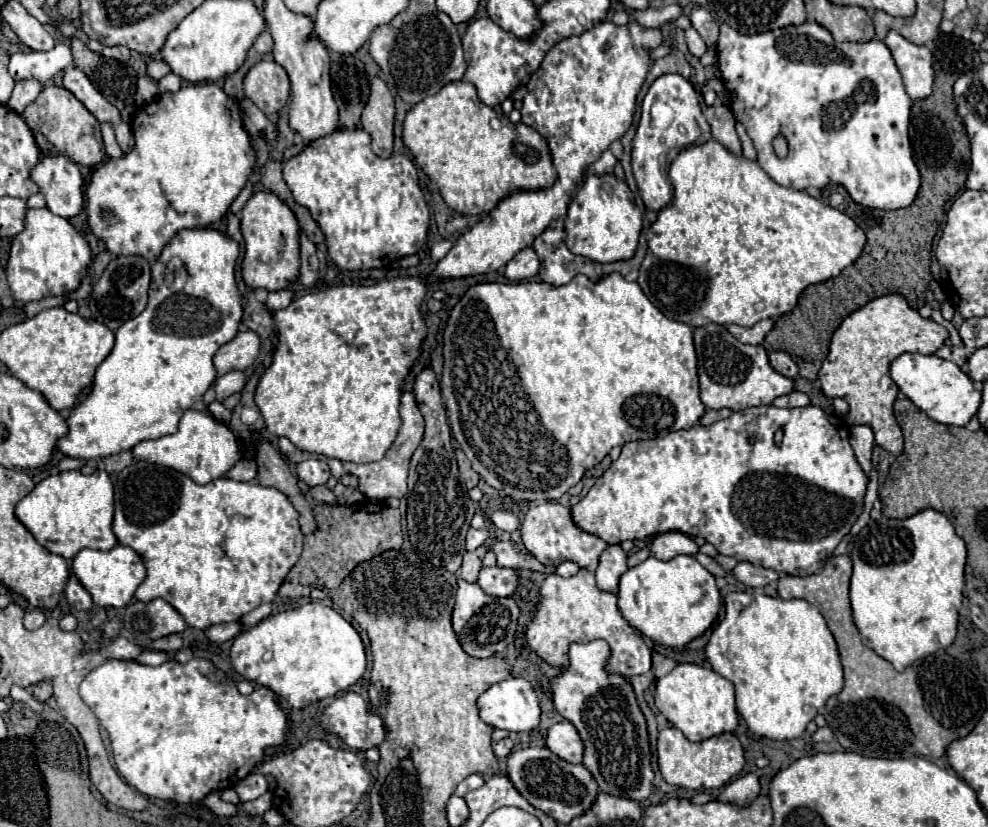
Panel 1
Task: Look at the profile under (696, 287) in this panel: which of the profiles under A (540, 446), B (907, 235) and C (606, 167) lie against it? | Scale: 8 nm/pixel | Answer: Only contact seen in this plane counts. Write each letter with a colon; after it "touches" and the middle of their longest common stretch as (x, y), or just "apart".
A: touches (659, 309)
B: touches (841, 270)
C: apart

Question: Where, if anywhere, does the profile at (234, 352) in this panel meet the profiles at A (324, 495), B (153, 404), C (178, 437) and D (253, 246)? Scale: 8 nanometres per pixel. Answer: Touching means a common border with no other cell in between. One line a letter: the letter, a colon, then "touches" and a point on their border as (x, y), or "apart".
A: apart
B: touches (217, 351)
C: apart
D: apart

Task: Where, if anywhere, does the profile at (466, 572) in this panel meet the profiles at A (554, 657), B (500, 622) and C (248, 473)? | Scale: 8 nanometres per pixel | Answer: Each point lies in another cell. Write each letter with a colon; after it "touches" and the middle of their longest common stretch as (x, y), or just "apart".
A: apart
B: touches (465, 580)
C: apart

